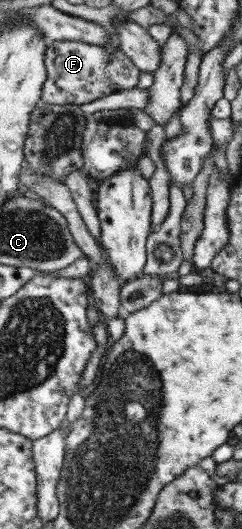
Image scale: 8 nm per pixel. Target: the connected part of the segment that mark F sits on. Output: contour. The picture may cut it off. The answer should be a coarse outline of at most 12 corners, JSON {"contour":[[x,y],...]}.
{"contour":[[47,43],[45,103],[88,104],[135,88],[123,50]]}

